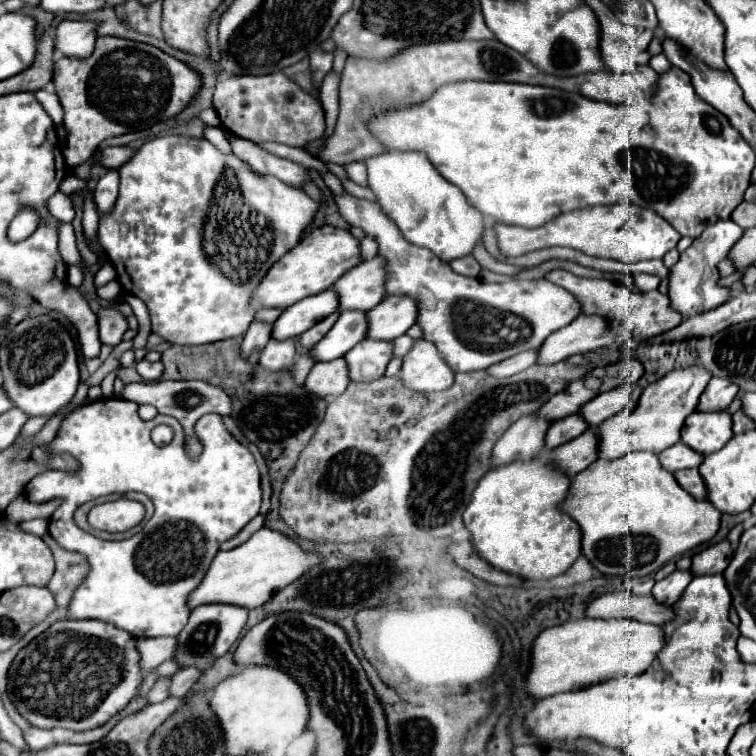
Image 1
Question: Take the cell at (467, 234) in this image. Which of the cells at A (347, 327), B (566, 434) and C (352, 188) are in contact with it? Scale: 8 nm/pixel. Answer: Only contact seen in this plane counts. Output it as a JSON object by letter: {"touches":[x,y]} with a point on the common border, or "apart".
{"A":"apart","B":"apart","C":{"touches":[373,193]}}

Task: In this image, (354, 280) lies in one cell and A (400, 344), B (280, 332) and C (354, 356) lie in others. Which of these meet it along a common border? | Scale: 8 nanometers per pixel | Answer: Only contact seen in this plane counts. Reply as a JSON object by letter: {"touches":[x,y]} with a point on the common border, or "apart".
{"A":"apart","B":{"touches":[337,297]},"C":"apart"}

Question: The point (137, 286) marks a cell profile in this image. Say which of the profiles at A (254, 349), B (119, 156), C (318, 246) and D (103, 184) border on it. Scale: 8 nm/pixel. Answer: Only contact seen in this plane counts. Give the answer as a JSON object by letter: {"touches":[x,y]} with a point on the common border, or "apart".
{"A":{"touches":[247,328]},"B":{"touches":[126,161]},"C":{"touches":[269,268]},"D":{"touches":[117,196]}}

